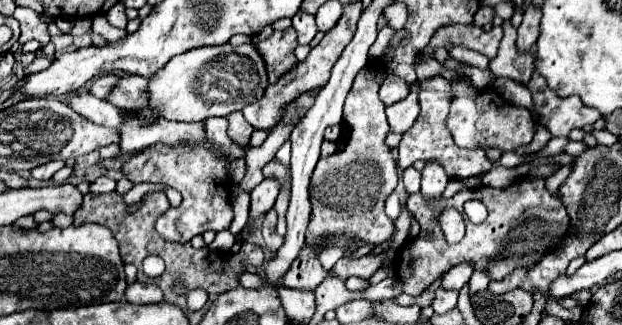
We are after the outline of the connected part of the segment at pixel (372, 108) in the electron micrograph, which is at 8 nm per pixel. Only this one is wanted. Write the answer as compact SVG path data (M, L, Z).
M370 67L358 73L344 105L344 121L352 127L346 149L330 157L320 157L310 179L312 213L306 229L306 243L326 245L324 239L338 237L338 247L344 247L344 257L350 257L358 249L358 245L352 243L354 239L380 245L394 233L394 223L384 213L384 201L398 183L396 161L390 147L384 143L390 127L384 103L378 99L378 89L384 79L386 71L374 75Z

